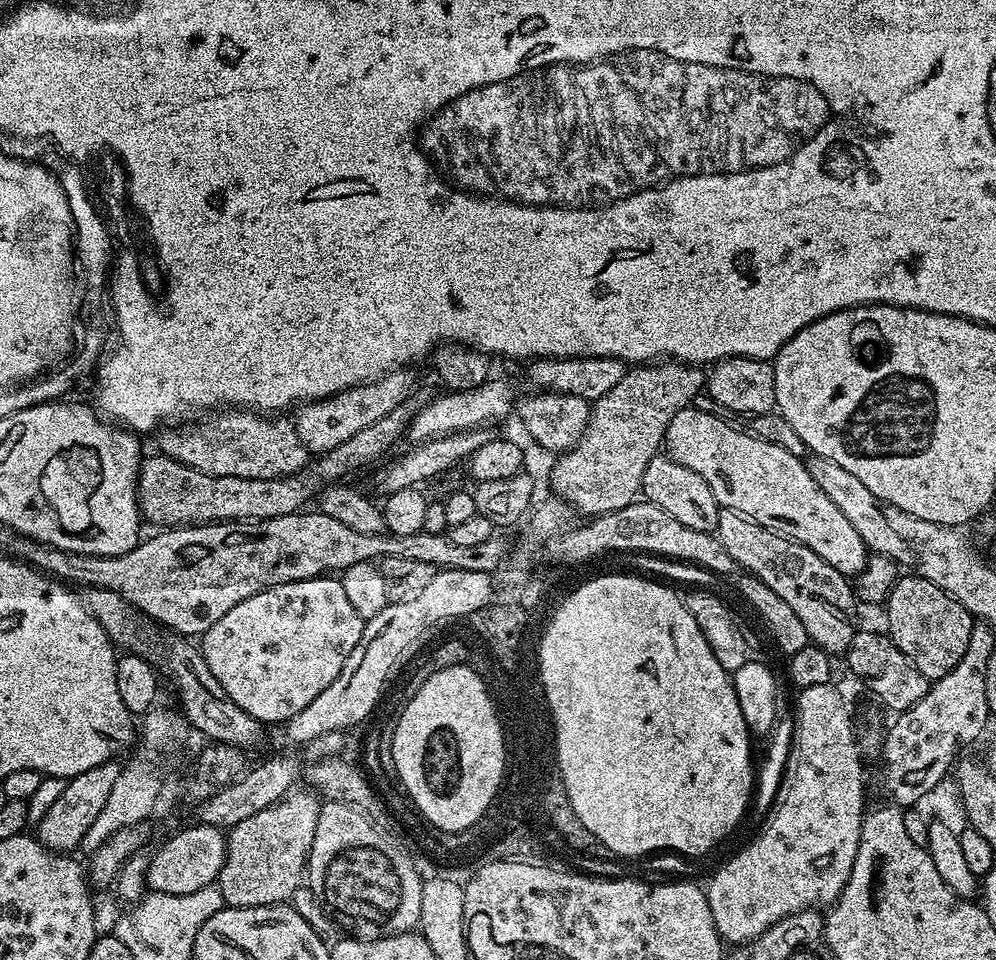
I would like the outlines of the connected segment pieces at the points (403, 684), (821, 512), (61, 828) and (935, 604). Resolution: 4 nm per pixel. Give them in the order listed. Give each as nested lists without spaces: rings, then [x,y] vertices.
[[[433,643],[429,652],[421,651],[412,657],[404,669],[399,672],[396,679],[388,686],[388,691],[380,698],[378,705],[379,715],[384,715],[381,720],[373,719],[371,721],[372,729],[368,732],[368,737],[364,740],[364,764],[363,771],[366,773],[371,785],[376,790],[377,796],[380,797],[383,807],[388,808],[397,816],[397,821],[403,825],[408,820],[412,820],[412,816],[421,816],[421,814],[412,814],[416,809],[412,805],[412,800],[408,797],[408,792],[402,786],[402,782],[396,773],[394,766],[394,758],[392,757],[392,735],[396,729],[396,717],[402,714],[402,710],[406,710],[406,706],[410,702],[410,698],[414,698],[414,694],[418,694],[418,690],[422,690],[422,682],[426,682],[426,678],[430,678],[430,674],[434,674],[438,670],[446,670],[447,664],[454,664],[456,661],[464,660],[465,650],[458,643],[447,643],[444,647]]]
[[[691,406],[678,410],[664,435],[663,447],[674,462],[706,478],[714,490],[721,509],[729,508],[746,519],[766,526],[818,554],[834,570],[855,578],[868,564],[870,549],[864,545],[858,530],[850,526],[846,514],[822,494],[810,478],[807,463],[774,442],[766,442],[751,431],[735,428],[720,414],[706,414]]]
[[[107,760],[102,766],[94,766],[94,770],[86,770],[71,777],[62,796],[35,825],[34,832],[40,843],[53,852],[75,853],[75,848],[79,849],[83,845],[84,835],[90,826],[94,826],[98,814],[102,814],[102,806],[106,806],[110,799],[110,790],[114,790],[114,782],[118,782],[121,771],[121,765],[116,760]]]
[[[901,575],[888,593],[887,608],[887,635],[930,682],[941,680],[962,662],[962,654],[966,654],[966,645],[970,643],[974,618],[953,596],[934,586],[934,582],[926,582],[921,576]]]

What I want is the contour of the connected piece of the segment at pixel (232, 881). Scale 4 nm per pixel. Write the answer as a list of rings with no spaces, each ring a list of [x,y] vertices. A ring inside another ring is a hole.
[[[293,791],[277,804],[271,804],[266,810],[258,810],[258,814],[227,829],[226,858],[218,881],[227,907],[253,908],[282,904],[291,901],[291,896],[299,890],[300,880],[302,884],[306,876],[308,851],[314,842],[321,806],[321,801],[311,791],[300,791]]]

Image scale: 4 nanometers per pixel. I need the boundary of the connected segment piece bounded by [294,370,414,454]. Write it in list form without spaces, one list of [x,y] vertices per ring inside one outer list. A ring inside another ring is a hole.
[[[397,370],[385,372],[383,376],[372,380],[369,384],[359,384],[339,392],[337,396],[328,396],[325,400],[314,400],[299,405],[294,416],[294,425],[298,437],[308,448],[309,453],[319,454],[334,450],[342,442],[354,438],[358,430],[366,430],[366,426],[374,426],[378,418],[386,418],[390,410],[394,410],[413,395],[411,371]]]

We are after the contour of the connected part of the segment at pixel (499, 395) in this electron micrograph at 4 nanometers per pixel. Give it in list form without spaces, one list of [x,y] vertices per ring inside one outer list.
[[[489,378],[477,388],[461,392],[445,391],[443,395],[421,407],[420,413],[408,425],[407,439],[412,439],[412,442],[423,442],[446,434],[470,432],[474,428],[495,425],[495,420],[504,420],[508,415],[513,415],[514,401],[517,399],[515,386],[496,378]]]

